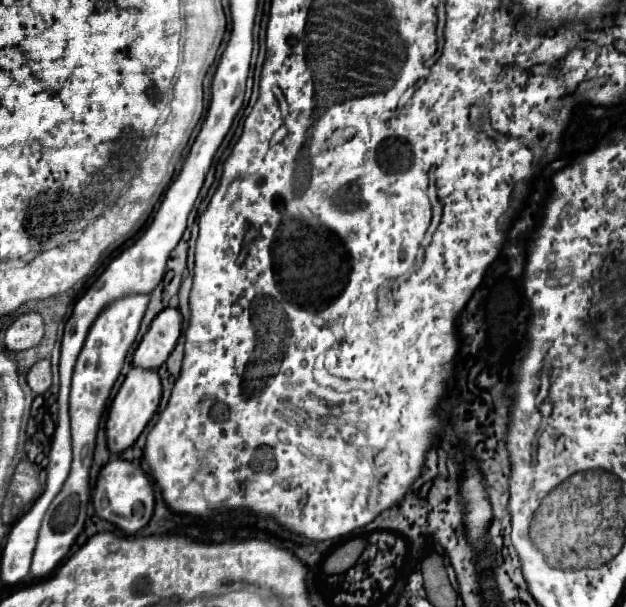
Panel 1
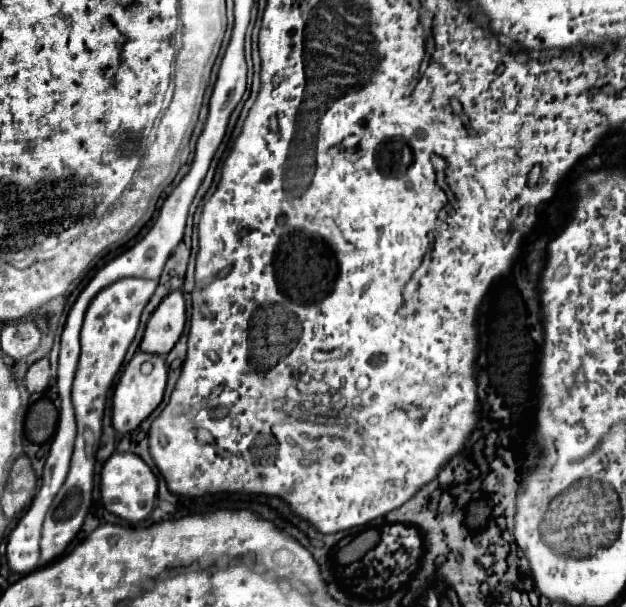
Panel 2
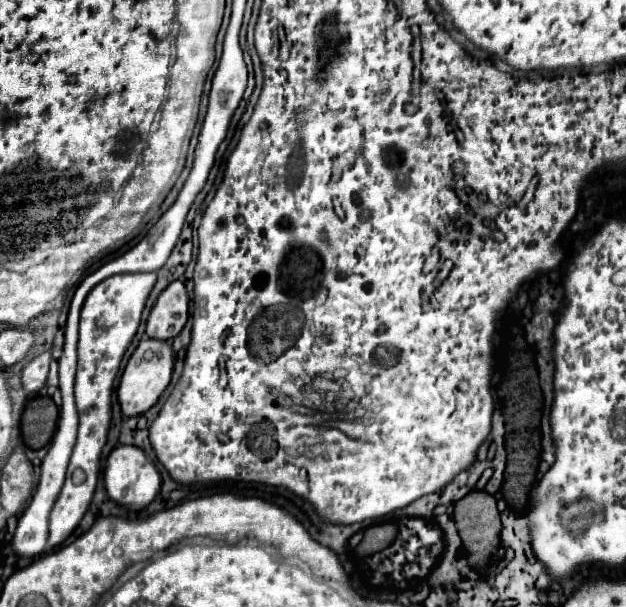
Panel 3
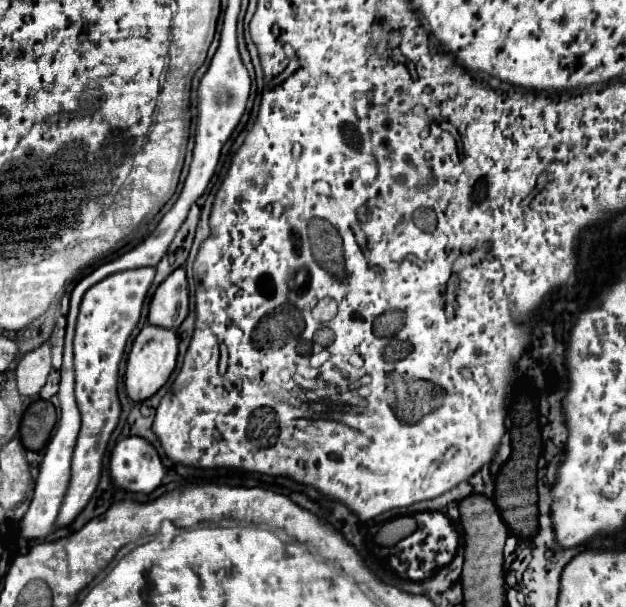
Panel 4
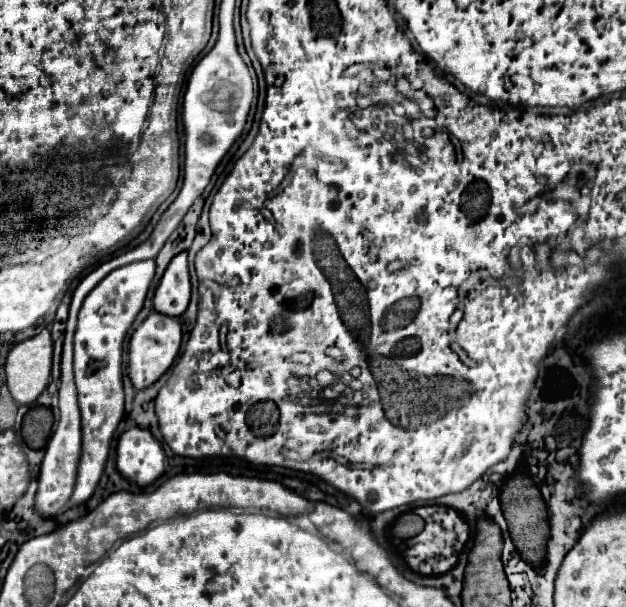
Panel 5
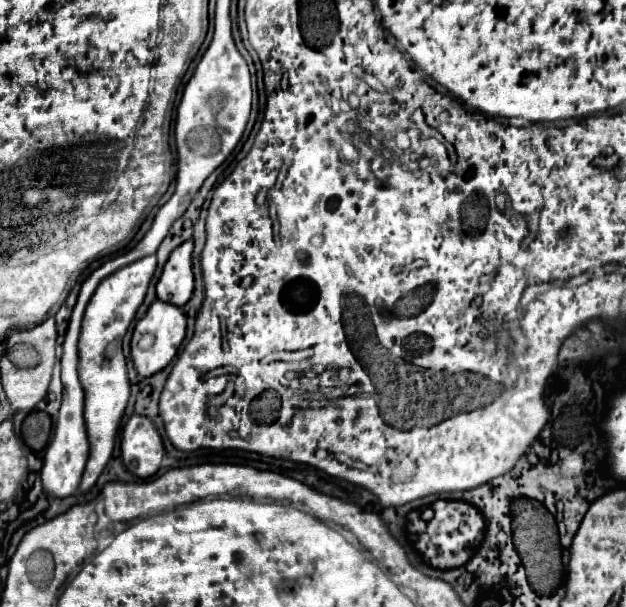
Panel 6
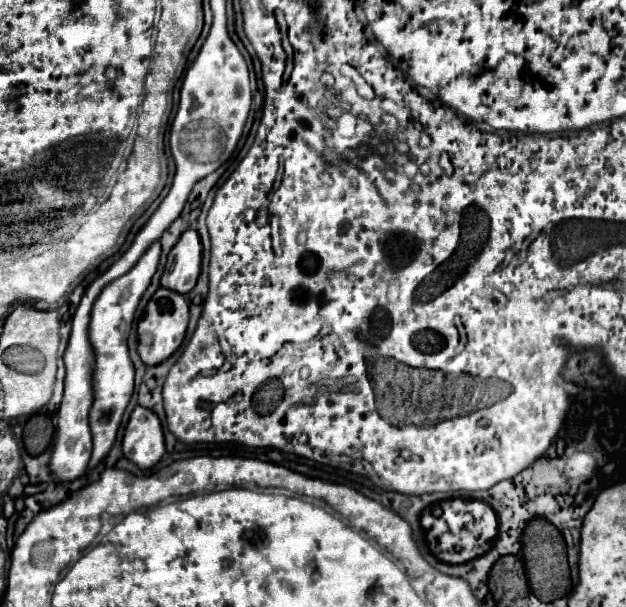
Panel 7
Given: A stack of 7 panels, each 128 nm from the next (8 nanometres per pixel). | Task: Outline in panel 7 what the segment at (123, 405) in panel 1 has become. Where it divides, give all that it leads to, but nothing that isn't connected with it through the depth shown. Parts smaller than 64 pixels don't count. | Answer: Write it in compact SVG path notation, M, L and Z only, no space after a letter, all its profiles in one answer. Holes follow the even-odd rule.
M158 288L146 306L144 318L138 322L138 332L152 336L152 344L142 344L142 342L138 344L138 352L140 352L140 358L144 360L144 364L152 366L152 364L160 364L162 360L166 360L182 344L186 328L188 328L188 300L186 300L186 296L172 292L168 288Z

